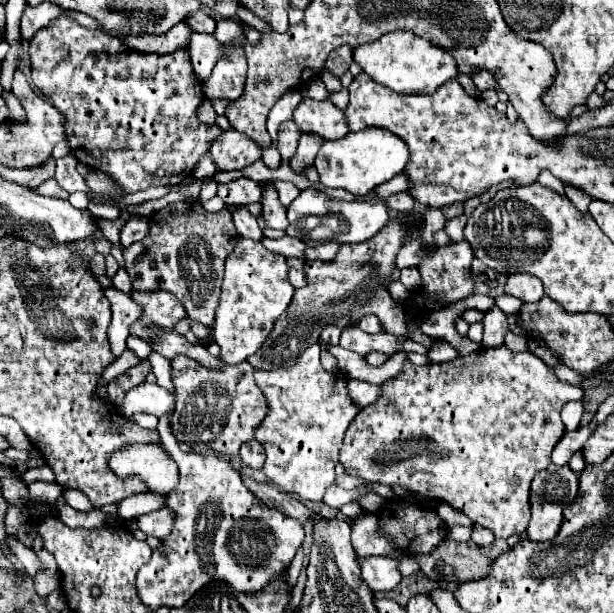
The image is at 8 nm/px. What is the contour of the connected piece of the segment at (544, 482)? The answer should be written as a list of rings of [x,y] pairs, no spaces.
[[[549,465],[545,471],[537,473],[531,483],[531,523],[527,527],[527,535],[531,541],[553,541],[559,533],[559,527],[563,523],[563,511],[573,503],[577,497],[577,485],[579,477],[569,469],[569,465]]]

